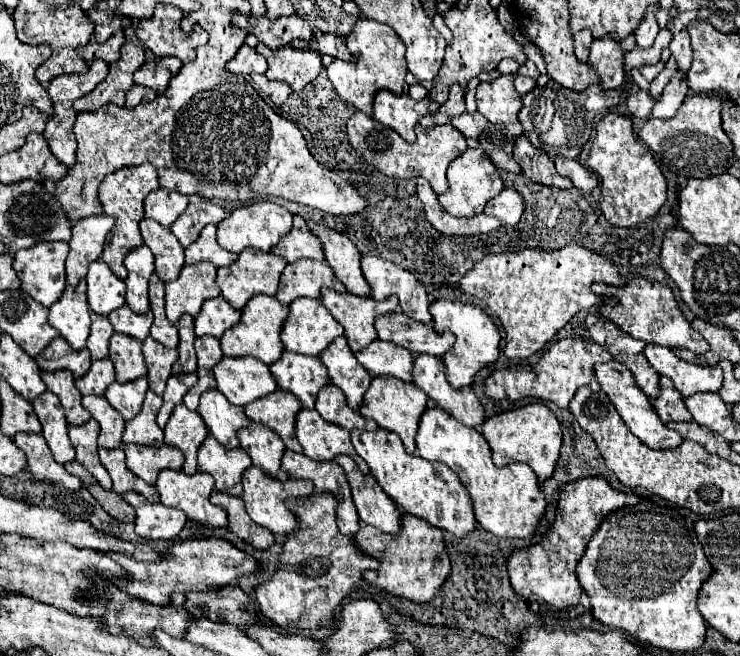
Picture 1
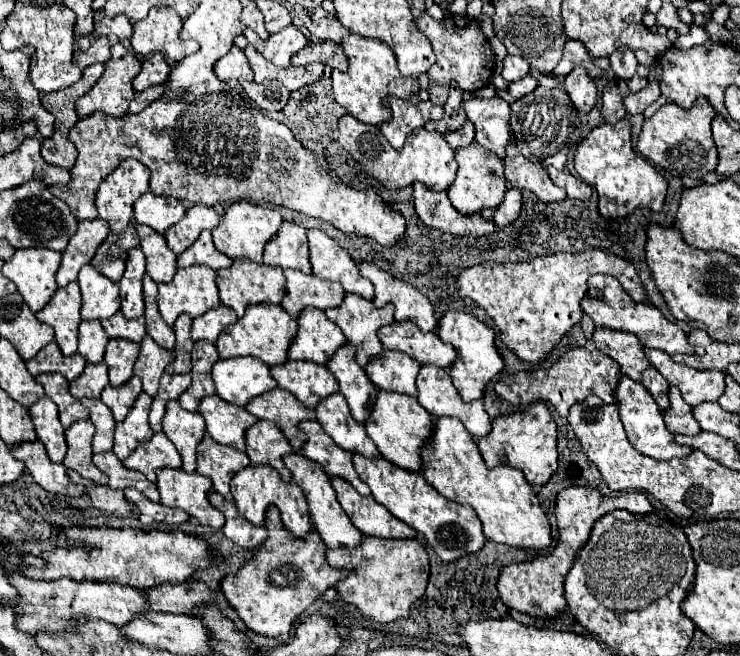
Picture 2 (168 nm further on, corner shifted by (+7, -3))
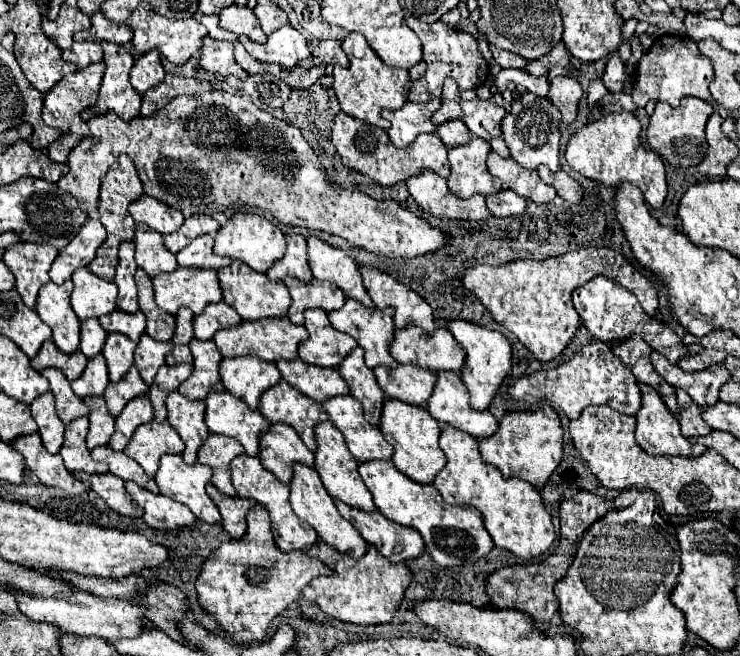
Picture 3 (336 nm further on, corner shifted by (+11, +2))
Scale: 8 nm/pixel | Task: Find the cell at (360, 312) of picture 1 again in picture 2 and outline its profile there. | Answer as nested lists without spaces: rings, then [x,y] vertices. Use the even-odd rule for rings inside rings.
[[[346,293],[344,303],[336,309],[328,309],[326,315],[358,349],[356,361],[362,367],[366,367],[374,357],[384,351],[378,339],[378,329],[394,321],[392,305],[384,305],[382,309],[378,309],[372,301],[364,301],[354,293]]]

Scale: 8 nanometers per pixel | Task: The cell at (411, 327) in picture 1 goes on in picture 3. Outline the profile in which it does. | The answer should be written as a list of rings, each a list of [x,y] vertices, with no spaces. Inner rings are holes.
[[[418,326],[400,328],[390,342],[390,354],[400,364],[418,364],[432,372],[460,372],[464,364],[464,350],[446,328],[438,328],[434,334],[426,334]]]

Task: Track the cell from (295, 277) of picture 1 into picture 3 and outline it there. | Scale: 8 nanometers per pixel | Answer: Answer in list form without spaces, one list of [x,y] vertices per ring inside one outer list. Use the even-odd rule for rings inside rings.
[[[284,280],[286,288],[290,290],[292,304],[288,308],[288,318],[294,324],[304,324],[304,310],[306,308],[322,308],[326,312],[338,310],[344,306],[346,298],[336,284],[312,280],[308,284],[300,284],[300,280]]]

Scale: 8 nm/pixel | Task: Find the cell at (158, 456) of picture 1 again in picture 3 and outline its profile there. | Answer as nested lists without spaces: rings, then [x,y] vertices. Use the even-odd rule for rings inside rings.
[[[152,420],[152,422],[142,424],[134,432],[132,440],[124,448],[124,454],[136,460],[144,468],[144,472],[150,478],[154,478],[160,456],[166,452],[182,454],[182,450],[184,450],[184,442],[176,434],[176,430],[166,420],[164,422]]]

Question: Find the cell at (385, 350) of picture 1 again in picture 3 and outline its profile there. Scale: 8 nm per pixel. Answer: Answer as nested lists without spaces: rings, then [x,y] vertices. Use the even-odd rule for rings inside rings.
[[[398,364],[396,368],[374,368],[376,380],[388,398],[396,398],[408,404],[424,406],[432,394],[436,374],[424,368],[412,368],[412,364]]]

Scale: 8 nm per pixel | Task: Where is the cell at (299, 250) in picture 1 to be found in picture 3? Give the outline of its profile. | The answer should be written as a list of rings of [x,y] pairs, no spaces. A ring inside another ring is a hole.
[[[286,234],[288,250],[282,260],[276,260],[272,270],[266,272],[270,280],[282,280],[284,276],[294,276],[302,282],[312,280],[312,272],[306,258],[306,238],[302,234]]]

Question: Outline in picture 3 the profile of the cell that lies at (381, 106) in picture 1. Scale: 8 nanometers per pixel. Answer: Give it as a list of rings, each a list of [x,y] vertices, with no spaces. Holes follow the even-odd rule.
[[[406,102],[400,110],[396,112],[388,112],[384,110],[384,118],[390,120],[390,128],[388,128],[388,136],[392,140],[392,144],[396,148],[406,148],[408,144],[412,144],[412,140],[422,134],[422,132],[434,132],[436,126],[430,122],[430,116],[436,108],[440,108],[440,102],[436,102],[438,106],[432,106],[432,102],[428,104],[418,104],[418,102]]]

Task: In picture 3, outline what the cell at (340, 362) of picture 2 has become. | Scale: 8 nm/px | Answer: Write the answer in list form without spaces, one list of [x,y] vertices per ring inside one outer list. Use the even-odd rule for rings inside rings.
[[[358,346],[354,348],[338,366],[340,376],[346,380],[350,388],[350,396],[354,396],[364,410],[364,416],[370,420],[372,426],[378,426],[380,414],[382,414],[382,402],[384,402],[384,392],[374,380],[374,372],[364,364],[364,350]],[[376,408],[376,418],[372,418]]]

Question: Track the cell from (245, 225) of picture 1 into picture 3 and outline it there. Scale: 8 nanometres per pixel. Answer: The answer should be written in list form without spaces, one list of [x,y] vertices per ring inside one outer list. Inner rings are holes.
[[[238,210],[234,212],[228,222],[220,228],[220,232],[214,238],[214,252],[218,256],[228,256],[234,260],[240,260],[254,268],[256,272],[266,272],[276,260],[280,260],[286,252],[286,242],[282,230],[272,224],[268,218],[254,214],[254,212],[244,212]]]

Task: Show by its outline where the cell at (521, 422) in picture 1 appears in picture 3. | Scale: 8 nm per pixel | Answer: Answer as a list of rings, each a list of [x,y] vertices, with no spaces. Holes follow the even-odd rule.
[[[552,406],[536,412],[508,412],[500,420],[498,432],[480,440],[480,454],[486,464],[496,466],[504,476],[516,476],[542,488],[562,460],[562,428]]]

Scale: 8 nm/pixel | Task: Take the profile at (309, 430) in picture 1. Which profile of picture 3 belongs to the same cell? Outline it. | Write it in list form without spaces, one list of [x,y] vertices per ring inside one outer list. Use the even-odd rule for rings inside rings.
[[[326,420],[326,422],[316,424],[314,432],[316,432],[316,444],[318,444],[316,450],[314,450],[314,468],[320,474],[328,494],[332,498],[338,498],[338,500],[346,502],[348,506],[356,506],[356,508],[362,508],[366,512],[376,510],[376,506],[372,504],[372,494],[368,492],[368,488],[364,486],[364,482],[362,482],[362,478],[356,470],[358,460],[348,452],[346,442],[344,442],[342,434],[338,432],[338,428],[330,420]]]

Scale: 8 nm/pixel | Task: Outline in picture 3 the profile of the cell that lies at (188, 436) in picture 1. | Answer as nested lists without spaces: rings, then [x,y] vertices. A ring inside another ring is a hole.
[[[170,392],[166,408],[168,424],[180,434],[182,442],[186,444],[182,458],[186,464],[194,464],[200,444],[208,438],[208,428],[204,424],[204,402],[188,400],[180,392]]]

